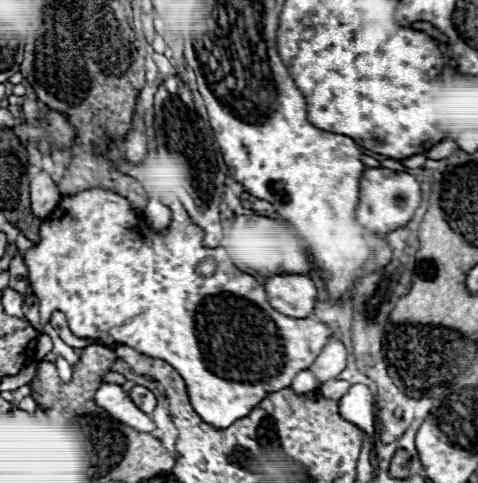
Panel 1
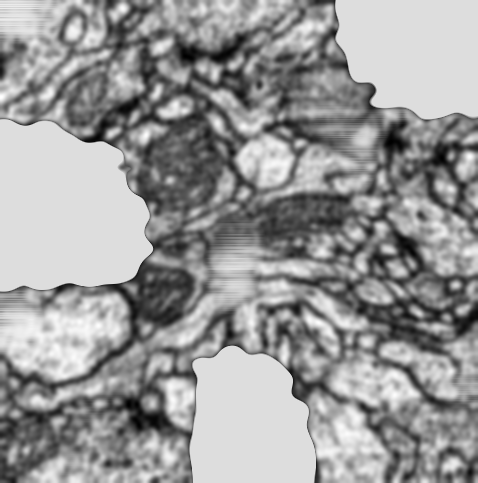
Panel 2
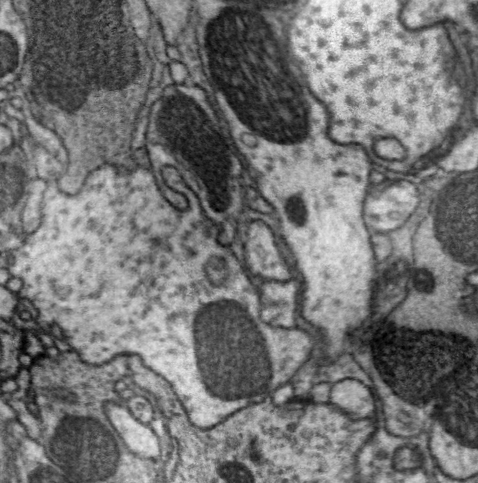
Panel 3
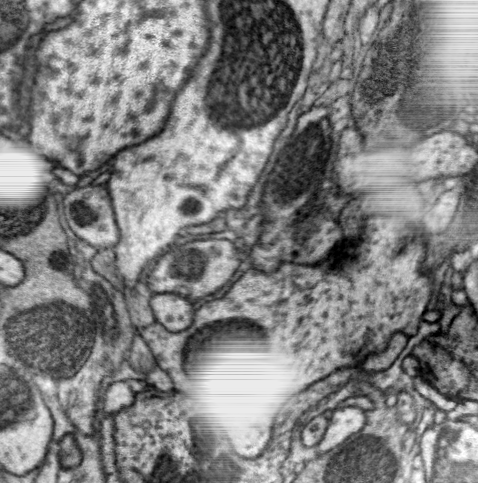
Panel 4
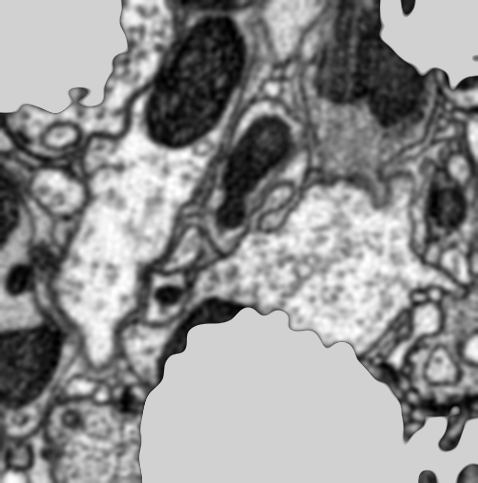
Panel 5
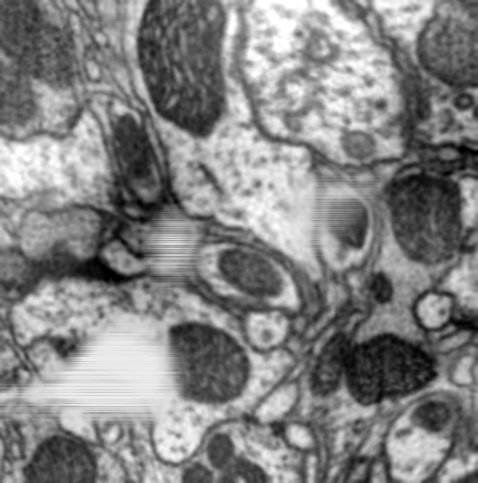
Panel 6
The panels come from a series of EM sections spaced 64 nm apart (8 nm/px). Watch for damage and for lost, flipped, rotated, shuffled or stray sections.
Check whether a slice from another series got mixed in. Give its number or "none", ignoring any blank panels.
2

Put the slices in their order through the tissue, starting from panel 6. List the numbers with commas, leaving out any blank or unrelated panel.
6, 4, 1, 3, 5

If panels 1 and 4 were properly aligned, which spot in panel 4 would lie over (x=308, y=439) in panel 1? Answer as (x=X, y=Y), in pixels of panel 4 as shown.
(x=161, y=435)

